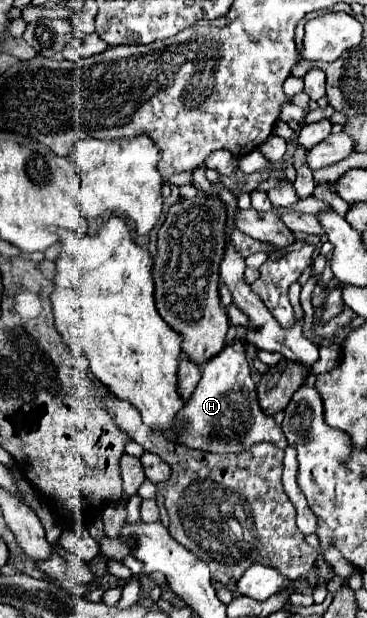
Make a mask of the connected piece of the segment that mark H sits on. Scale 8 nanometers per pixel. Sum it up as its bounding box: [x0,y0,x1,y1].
[177,339,289,453]

